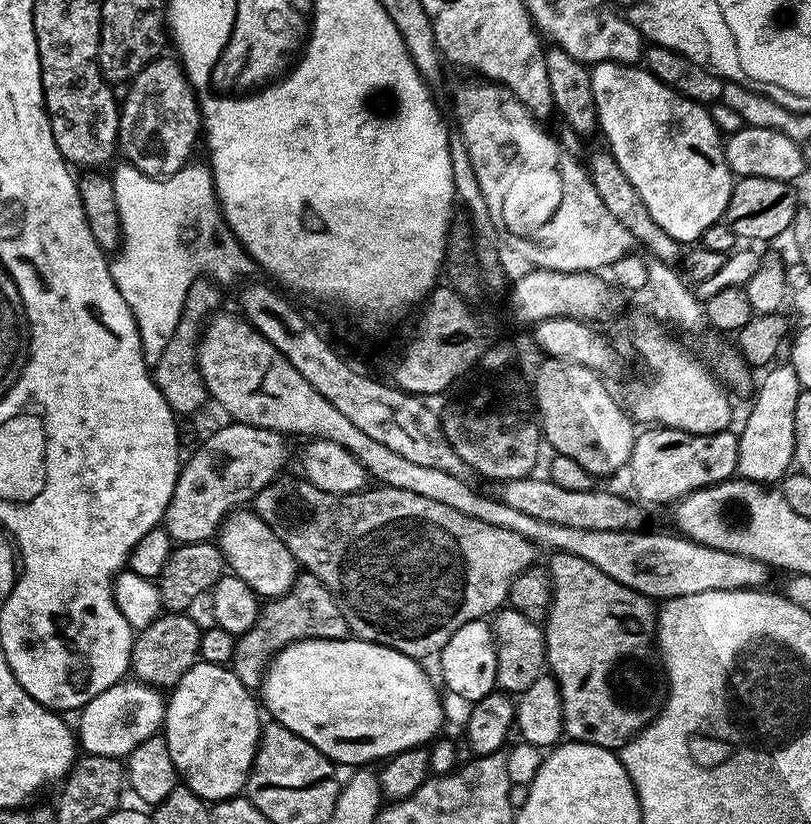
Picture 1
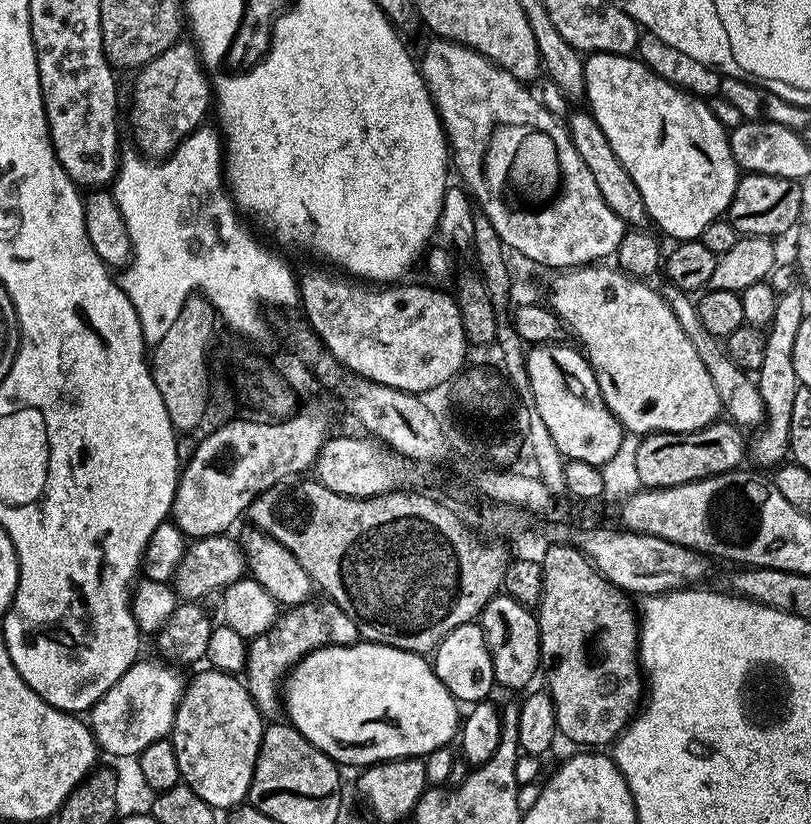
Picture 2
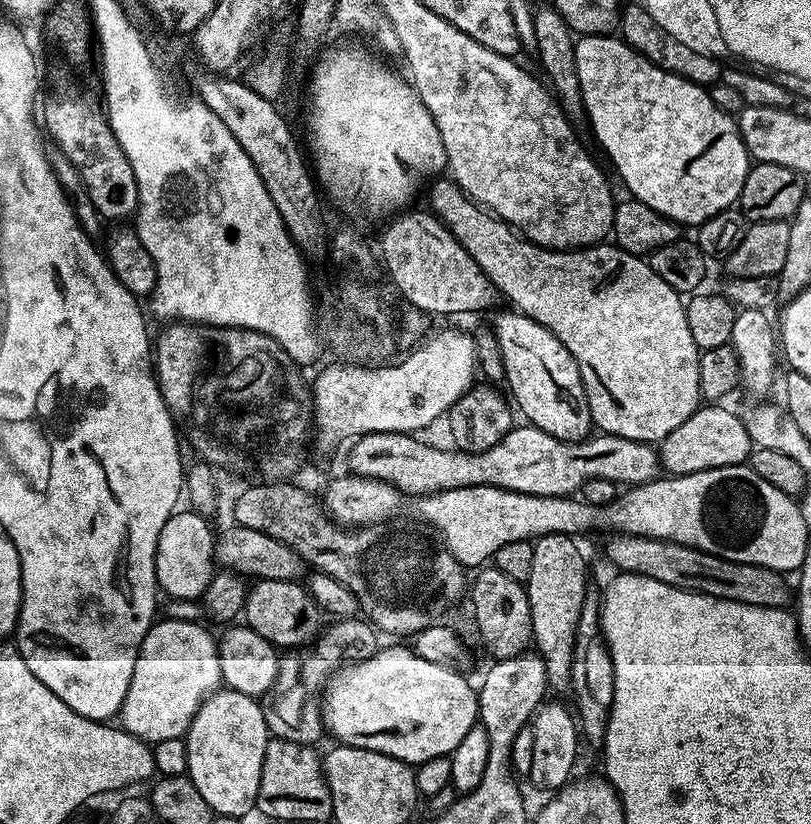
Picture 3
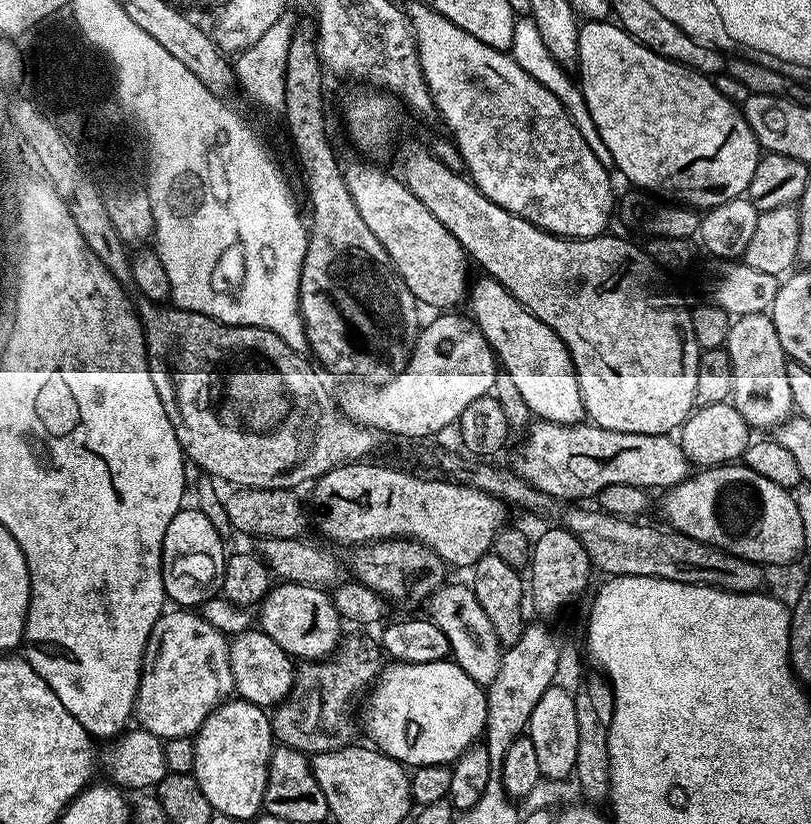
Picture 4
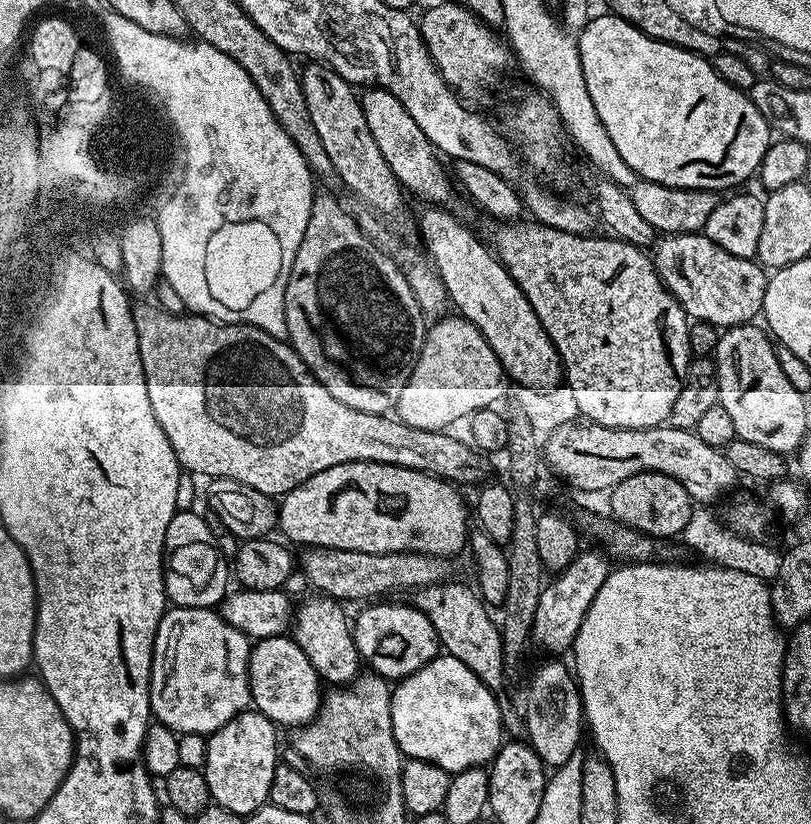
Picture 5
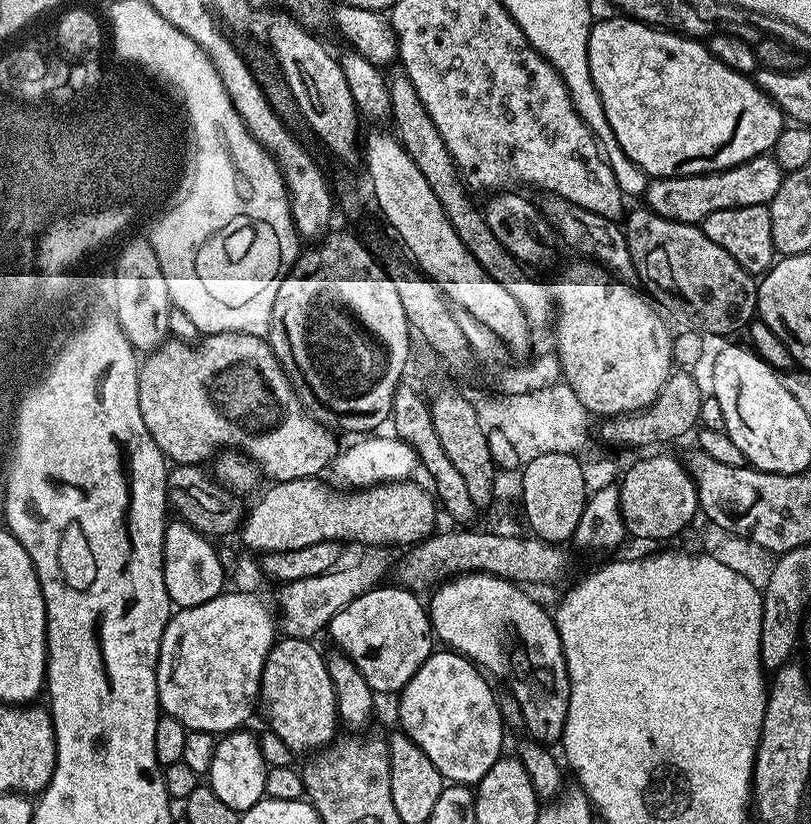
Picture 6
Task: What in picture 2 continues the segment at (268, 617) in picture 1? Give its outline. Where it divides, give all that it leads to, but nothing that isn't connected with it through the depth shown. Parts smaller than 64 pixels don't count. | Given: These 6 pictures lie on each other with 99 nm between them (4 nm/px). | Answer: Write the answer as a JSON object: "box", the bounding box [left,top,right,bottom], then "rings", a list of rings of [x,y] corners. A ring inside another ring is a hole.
{"box":[246,598,361,722],"rings":[[[313,598],[307,604],[289,607],[287,612],[269,632],[251,637],[248,647],[246,669],[248,693],[252,695],[252,701],[255,702],[260,715],[268,722],[275,721],[279,717],[276,716],[279,712],[281,715],[282,681],[291,673],[295,665],[319,648],[350,646],[361,639],[356,623],[327,598]]]}

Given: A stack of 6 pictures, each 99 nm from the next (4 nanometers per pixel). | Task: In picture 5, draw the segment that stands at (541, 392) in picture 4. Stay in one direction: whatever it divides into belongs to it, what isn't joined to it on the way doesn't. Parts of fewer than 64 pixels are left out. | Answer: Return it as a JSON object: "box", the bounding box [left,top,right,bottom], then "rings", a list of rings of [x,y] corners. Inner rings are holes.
{"box":[420,206,557,390],"rings":[[[428,206],[425,209],[420,216],[420,236],[424,239],[429,254],[432,255],[430,263],[448,292],[448,300],[456,303],[455,311],[465,320],[469,320],[484,335],[490,350],[494,350],[500,365],[511,379],[513,376],[518,383],[525,384],[524,388],[528,390],[544,386],[542,384],[546,383],[555,372],[557,375],[557,352],[546,330],[538,322],[530,302],[526,302],[522,290],[514,282],[514,278],[510,278],[503,264],[486,247],[485,241],[475,240],[468,229],[463,228],[454,217],[444,212],[446,210],[438,206]]]}

